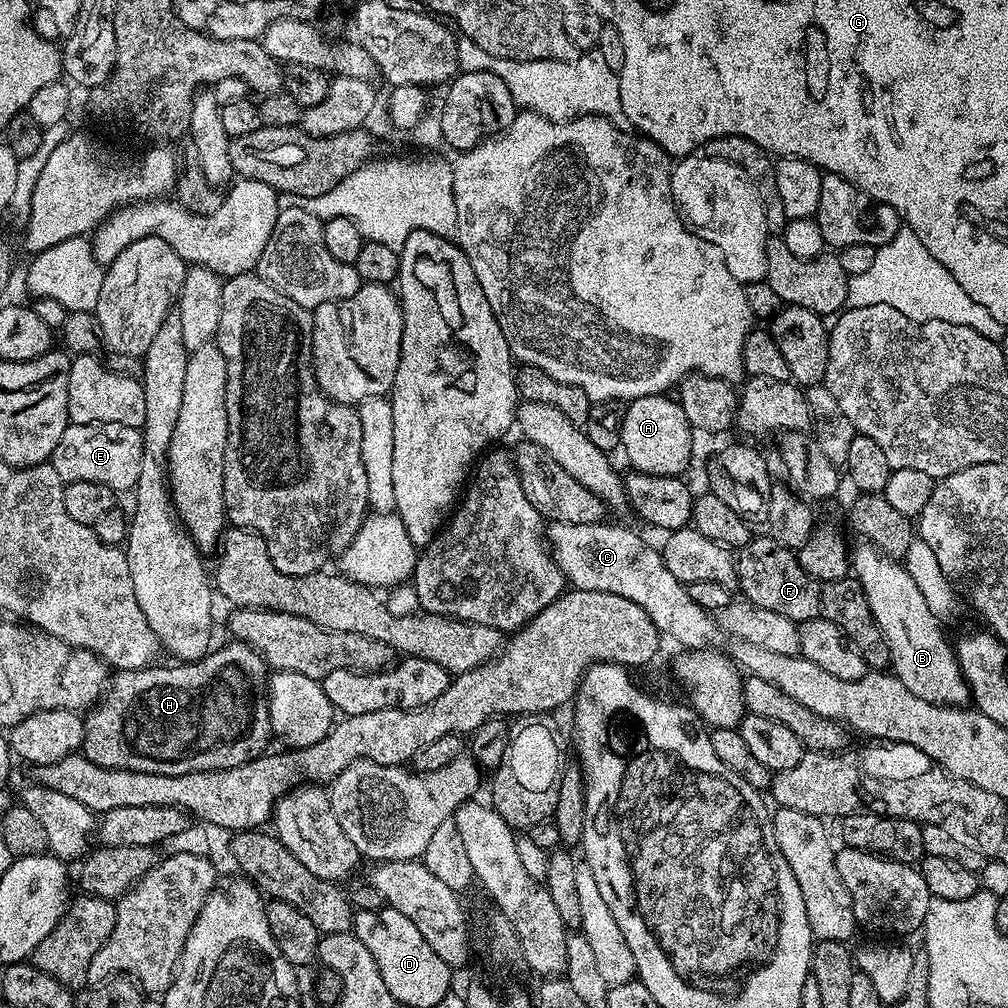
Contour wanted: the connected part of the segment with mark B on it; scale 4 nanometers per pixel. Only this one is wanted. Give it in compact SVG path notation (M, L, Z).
M860 542L857 545L857 548L853 547L850 552L850 568L855 580L860 583L866 594L866 602L870 606L872 617L875 618L882 638L890 650L891 671L902 682L902 686L910 690L910 694L915 694L918 698L926 698L926 702L945 706L967 705L970 700L968 683L964 681L953 641L951 639L948 641L944 637L944 632L940 629L941 621L930 610L930 606L926 606L926 598L922 598L922 590L918 590L918 582L910 578L908 569L899 559L879 552L873 544Z

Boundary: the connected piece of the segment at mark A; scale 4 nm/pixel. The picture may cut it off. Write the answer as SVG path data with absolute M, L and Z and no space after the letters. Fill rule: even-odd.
M661 394L659 396L643 396L631 401L625 407L624 421L620 431L620 448L628 455L631 467L638 472L645 472L651 476L680 476L688 468L692 460L692 436L694 429L686 418L682 406L671 395Z

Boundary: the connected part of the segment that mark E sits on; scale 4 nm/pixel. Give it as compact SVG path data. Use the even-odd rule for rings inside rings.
M118 422L97 424L69 423L67 430L58 438L50 463L58 470L58 478L70 482L102 482L102 486L117 494L135 489L138 473L142 470L144 437L141 429L122 426Z

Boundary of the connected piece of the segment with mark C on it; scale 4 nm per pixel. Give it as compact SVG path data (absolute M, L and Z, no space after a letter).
M553 520L547 525L546 536L550 541L552 556L564 572L573 589L602 590L638 602L665 637L677 640L682 648L716 648L726 634L721 630L717 617L709 609L698 606L690 598L686 585L666 570L663 555L656 552L636 532L620 524L563 524Z

